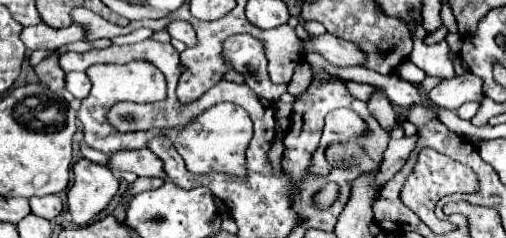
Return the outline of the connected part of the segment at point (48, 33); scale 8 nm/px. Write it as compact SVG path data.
M39 23L35 27L25 27L21 31L21 41L25 43L27 51L37 51L37 49L55 51L71 41L81 41L81 39L83 39L83 31L79 25L69 25L65 29L53 29L45 23Z

